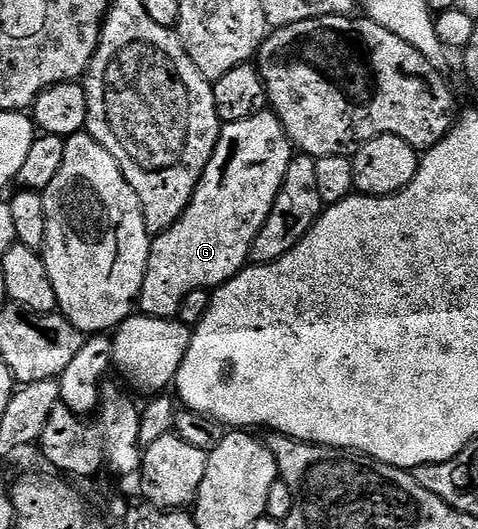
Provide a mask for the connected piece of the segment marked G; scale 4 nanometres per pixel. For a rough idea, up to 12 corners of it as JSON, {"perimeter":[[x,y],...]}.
{"perimeter":[[272,111],[230,121],[139,298],[176,318],[246,268],[295,146]]}

